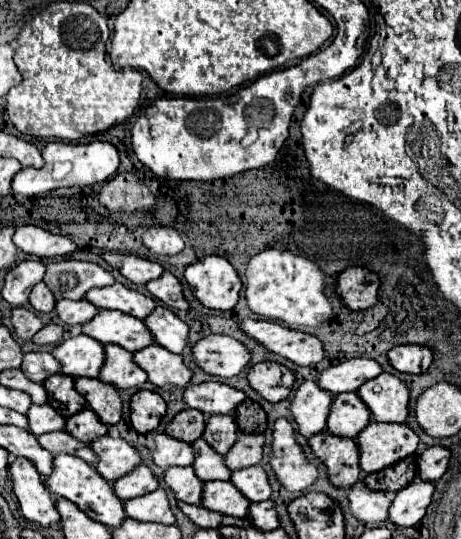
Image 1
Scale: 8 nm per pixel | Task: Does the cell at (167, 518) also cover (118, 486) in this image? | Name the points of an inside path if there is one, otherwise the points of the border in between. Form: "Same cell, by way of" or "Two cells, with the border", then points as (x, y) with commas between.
Two cells, with the border (123, 501), (128, 501), (129, 499), (134, 499), (135, 497), (140, 497), (141, 495), (152, 493), (153, 491), (156, 491), (158, 488)

